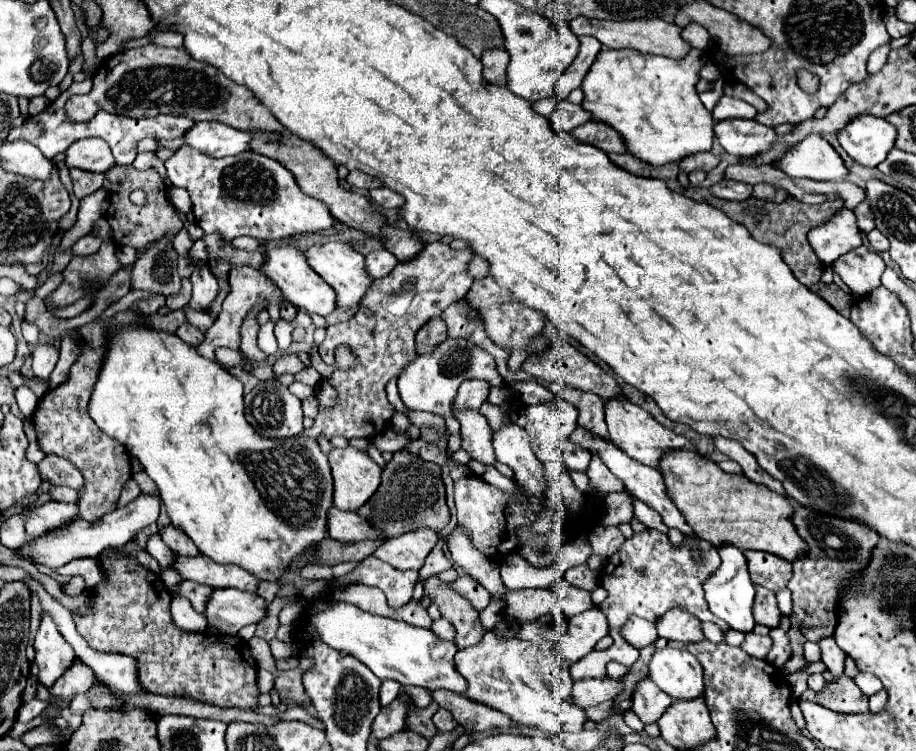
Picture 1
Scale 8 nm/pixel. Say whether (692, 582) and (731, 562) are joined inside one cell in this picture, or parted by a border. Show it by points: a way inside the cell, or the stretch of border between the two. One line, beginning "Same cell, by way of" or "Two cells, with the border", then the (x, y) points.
Two cells, with the border (718, 549), (718, 554), (721, 558), (720, 567), (713, 571), (712, 577), (705, 581), (703, 589), (709, 609), (729, 627)

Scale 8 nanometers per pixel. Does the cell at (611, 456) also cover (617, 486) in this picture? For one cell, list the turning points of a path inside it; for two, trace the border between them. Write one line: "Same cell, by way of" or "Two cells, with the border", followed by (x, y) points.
Two cells, with the border (593, 455), (599, 456), (602, 462), (612, 471), (612, 474), (622, 480), (624, 486)

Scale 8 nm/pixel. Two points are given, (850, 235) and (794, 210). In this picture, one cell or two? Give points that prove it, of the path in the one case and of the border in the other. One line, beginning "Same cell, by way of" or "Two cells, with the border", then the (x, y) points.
Two cells, with the border (825, 267), (818, 260), (810, 246), (807, 239), (808, 232), (825, 224), (825, 221), (835, 216), (836, 212), (845, 208)

